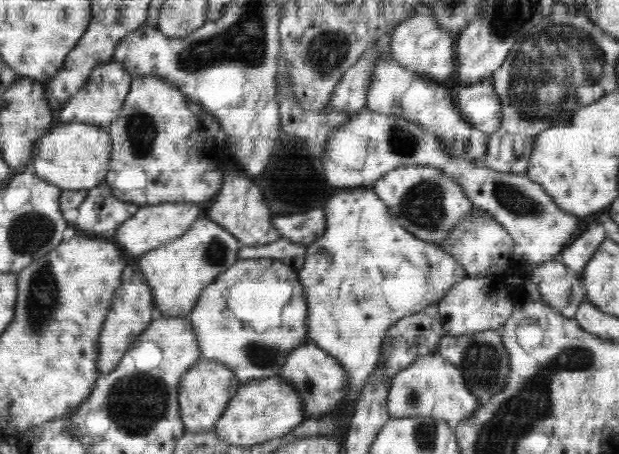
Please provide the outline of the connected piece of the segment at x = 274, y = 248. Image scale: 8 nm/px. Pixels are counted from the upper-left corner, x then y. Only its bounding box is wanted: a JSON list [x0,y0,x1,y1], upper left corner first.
[238,238,306,270]

